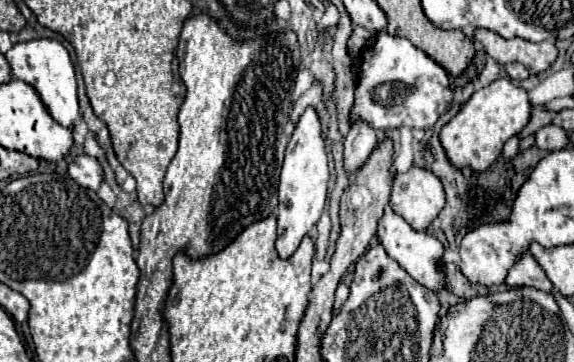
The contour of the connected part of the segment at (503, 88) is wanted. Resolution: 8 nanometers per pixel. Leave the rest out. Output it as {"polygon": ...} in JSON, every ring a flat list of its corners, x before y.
{"polygon":[[499,78,489,86,479,88,471,100,457,112,457,116,443,126,441,144,449,154,453,166,463,168,471,166,471,170,489,168,501,154,505,142,519,134,531,118,531,102,527,90,513,84,509,78]]}

